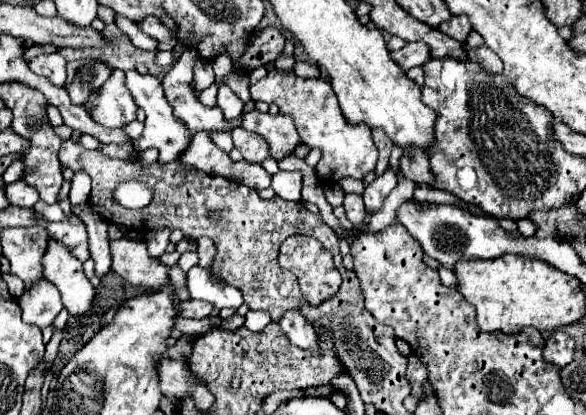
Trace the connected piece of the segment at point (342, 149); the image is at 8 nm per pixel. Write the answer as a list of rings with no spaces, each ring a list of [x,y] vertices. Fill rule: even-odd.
[[[267,66],[267,68],[269,68],[269,74],[250,86],[251,98],[254,101],[277,104],[281,114],[293,118],[297,132],[301,136],[301,142],[307,144],[309,148],[321,148],[323,156],[315,166],[317,180],[329,182],[329,184],[337,184],[341,178],[363,180],[369,172],[375,170],[377,148],[371,140],[371,130],[363,124],[359,126],[347,124],[345,116],[341,114],[337,96],[327,80],[323,78],[305,80],[305,78],[297,78],[291,70],[277,72],[273,66]]]

